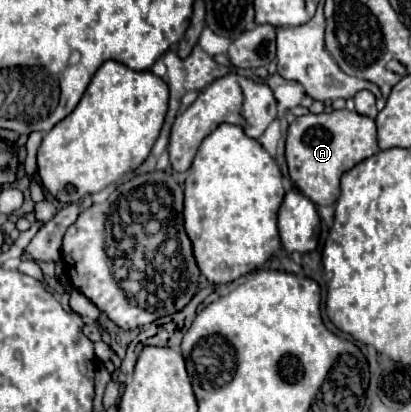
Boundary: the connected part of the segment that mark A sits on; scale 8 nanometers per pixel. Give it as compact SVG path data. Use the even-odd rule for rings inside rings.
M334 110L330 114L298 116L288 126L286 162L292 182L316 206L334 204L340 194L340 178L344 172L378 152L376 122L350 110Z

